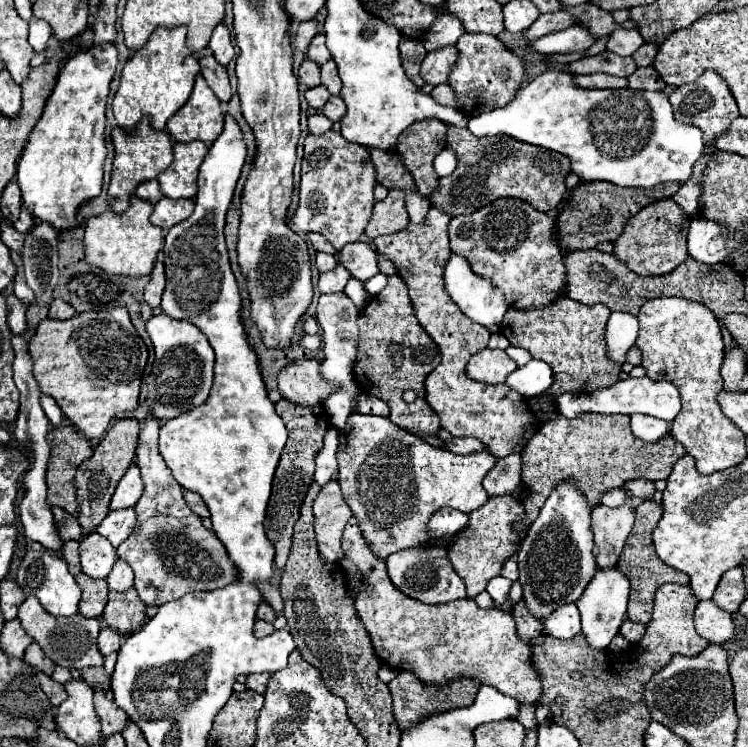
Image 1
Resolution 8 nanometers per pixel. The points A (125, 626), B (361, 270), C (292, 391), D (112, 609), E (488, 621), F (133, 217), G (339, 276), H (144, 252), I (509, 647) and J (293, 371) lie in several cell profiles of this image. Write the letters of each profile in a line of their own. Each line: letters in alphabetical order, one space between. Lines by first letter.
A D
B
C J
E I
F H
G

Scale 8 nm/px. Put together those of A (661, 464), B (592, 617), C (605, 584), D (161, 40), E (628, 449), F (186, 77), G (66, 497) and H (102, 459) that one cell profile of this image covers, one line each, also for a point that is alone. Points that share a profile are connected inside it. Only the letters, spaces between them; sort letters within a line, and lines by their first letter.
A E
B C
D F
G
H

